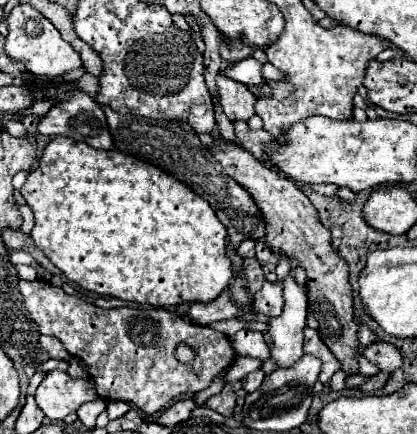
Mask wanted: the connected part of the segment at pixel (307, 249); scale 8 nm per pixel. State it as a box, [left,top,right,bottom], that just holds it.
[208,138,358,374]

